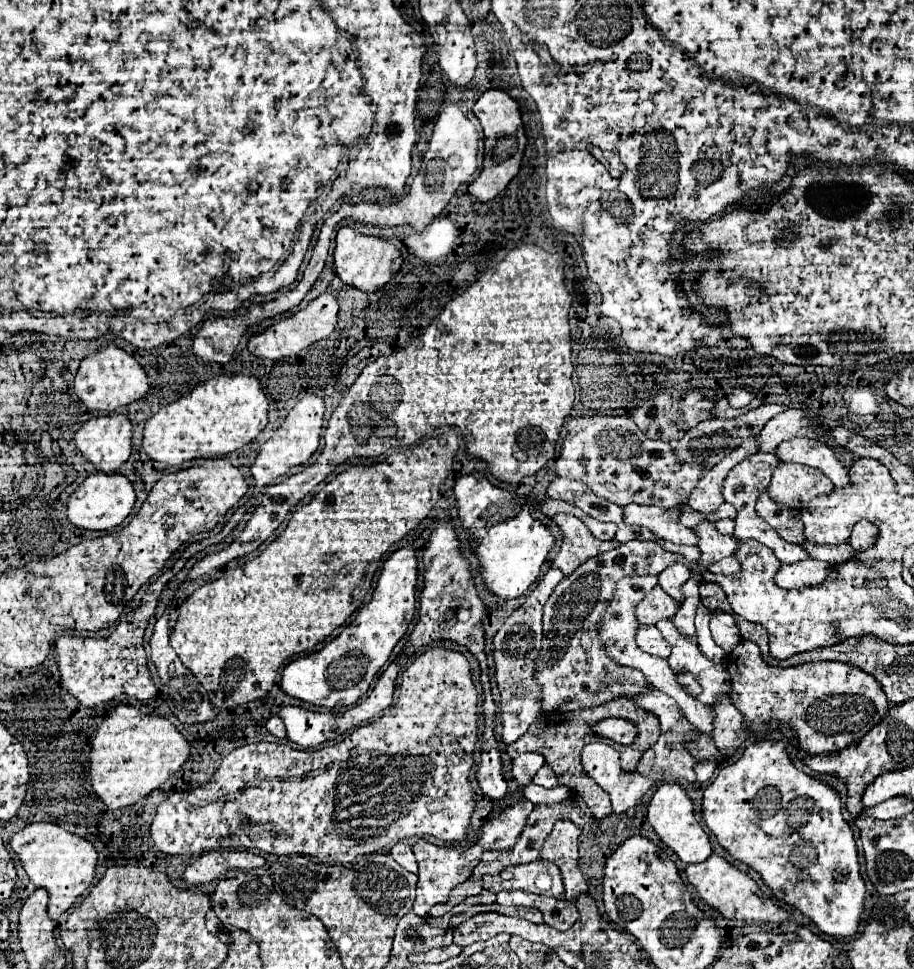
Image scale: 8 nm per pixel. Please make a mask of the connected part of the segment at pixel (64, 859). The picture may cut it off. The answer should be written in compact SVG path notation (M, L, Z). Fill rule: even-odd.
M46 822L28 824L24 830L16 832L10 838L10 846L18 854L20 864L26 870L32 884L48 890L50 894L48 914L52 920L58 920L62 914L66 914L94 882L94 868L96 868L94 846L88 840L62 830L58 824L46 824Z

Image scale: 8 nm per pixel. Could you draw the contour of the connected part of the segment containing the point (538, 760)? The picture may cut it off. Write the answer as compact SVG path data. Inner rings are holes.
M530 752L530 754L520 754L518 758L512 760L512 772L510 772L510 778L516 780L516 784L520 788L528 786L536 774L536 770L540 770L540 766L544 764L544 758L542 754L536 754L536 752Z

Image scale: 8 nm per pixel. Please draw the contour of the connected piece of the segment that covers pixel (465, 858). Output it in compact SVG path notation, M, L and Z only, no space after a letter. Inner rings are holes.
M418 840L412 850L414 850L416 862L418 862L418 890L416 890L416 900L414 900L412 912L418 916L426 916L432 906L448 902L450 890L454 886L458 886L460 882L464 882L472 874L474 866L480 860L478 858L480 848L436 846L436 844L430 844L426 840Z

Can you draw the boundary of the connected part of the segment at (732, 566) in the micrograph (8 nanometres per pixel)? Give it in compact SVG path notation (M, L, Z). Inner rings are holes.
M734 556L730 558L722 558L718 562L712 562L708 564L708 570L714 572L714 574L728 574L728 576L738 576L740 574L740 564Z

